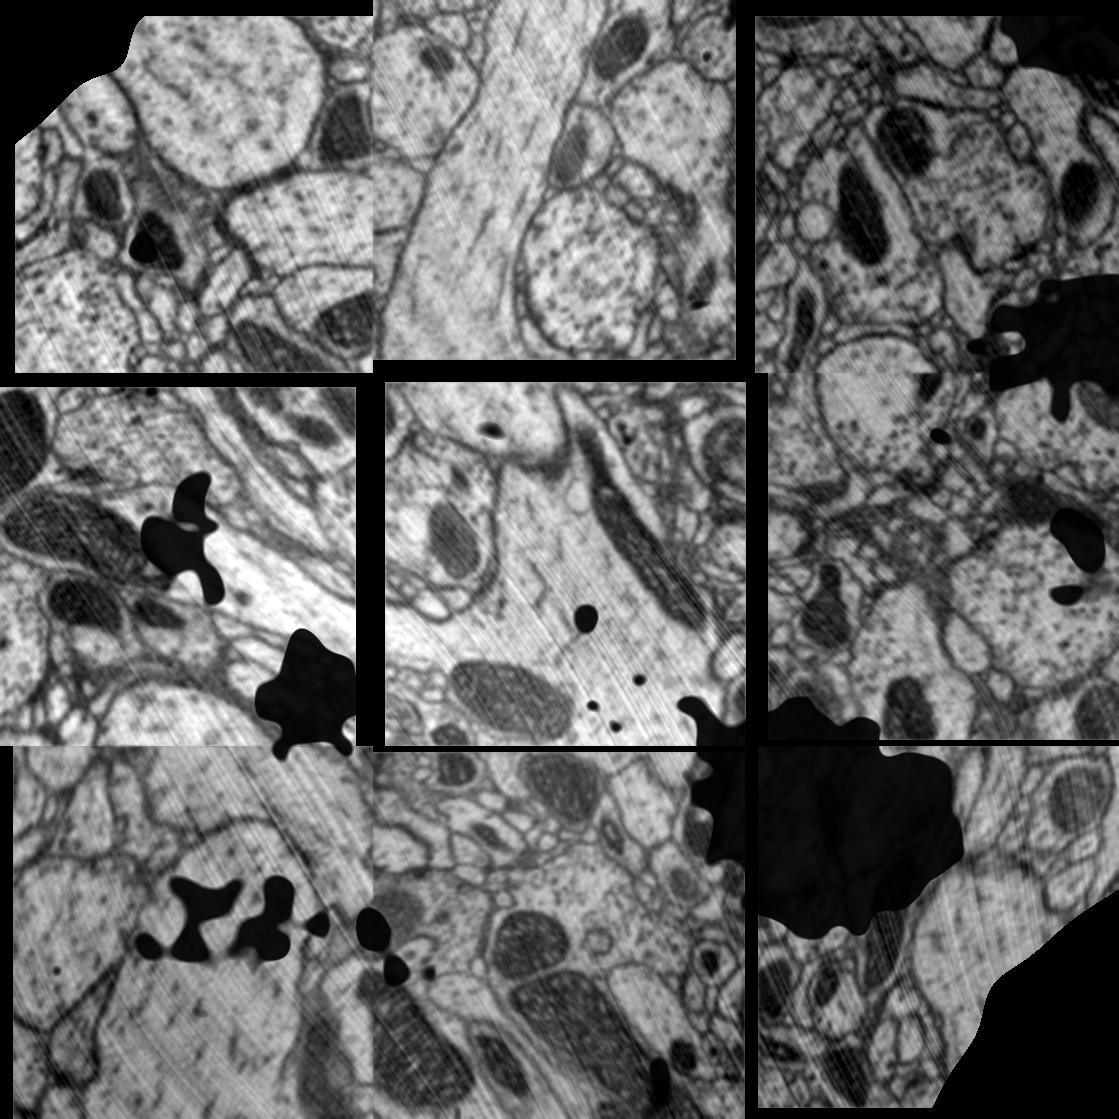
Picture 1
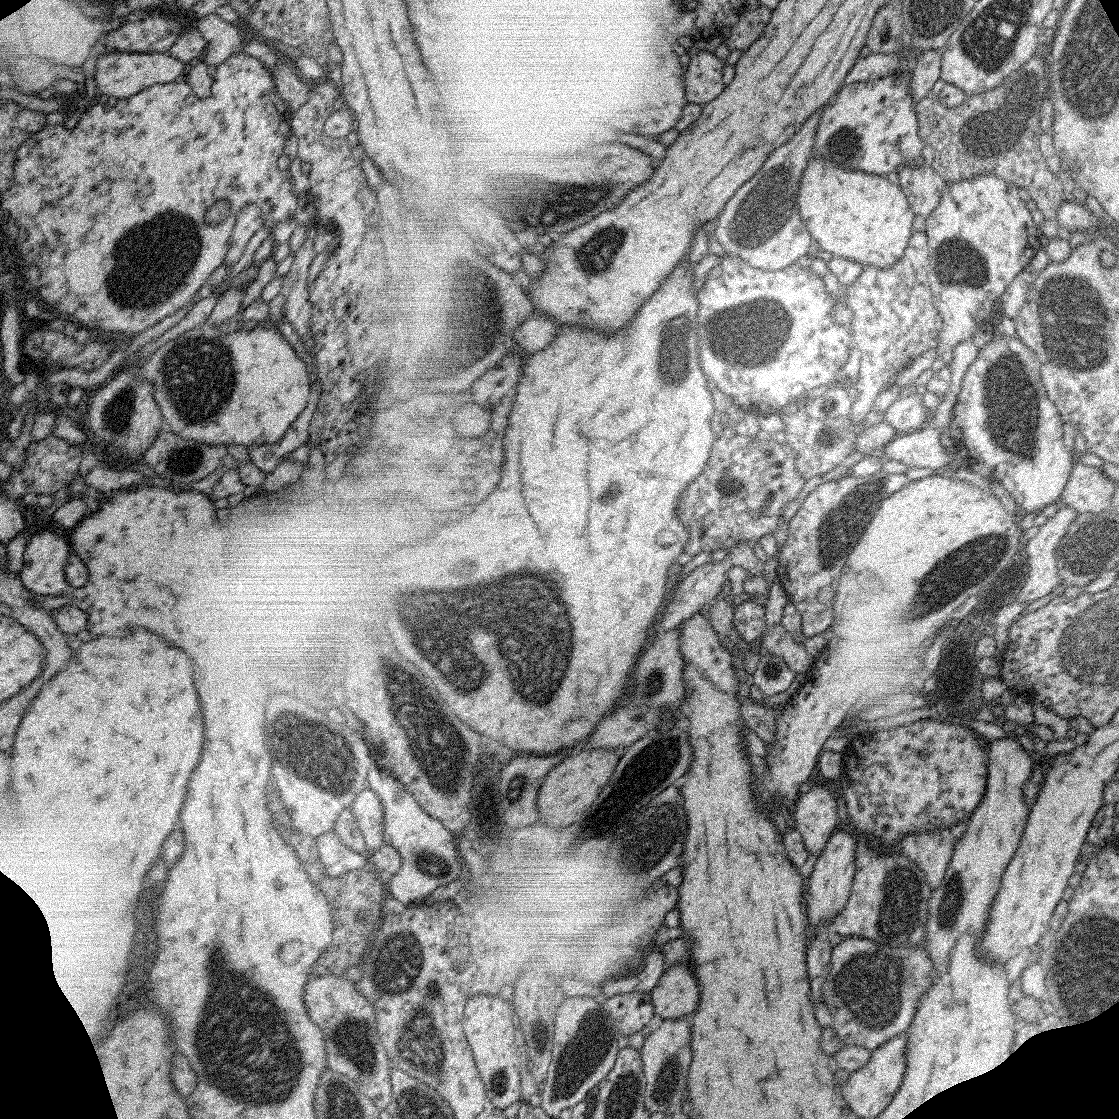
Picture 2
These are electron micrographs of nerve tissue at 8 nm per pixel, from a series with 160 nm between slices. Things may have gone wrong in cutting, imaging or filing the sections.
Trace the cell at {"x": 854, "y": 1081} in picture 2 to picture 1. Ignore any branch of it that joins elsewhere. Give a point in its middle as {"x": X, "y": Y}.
{"x": 1070, "y": 886}

